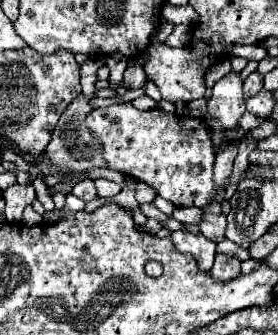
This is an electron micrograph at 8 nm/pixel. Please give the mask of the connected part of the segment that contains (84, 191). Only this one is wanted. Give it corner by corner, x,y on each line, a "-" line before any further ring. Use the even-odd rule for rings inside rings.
83,179
79,181
75,187
73,187
73,195
77,195
79,199
83,201
93,201
97,197
97,191
95,191
95,183
91,179

